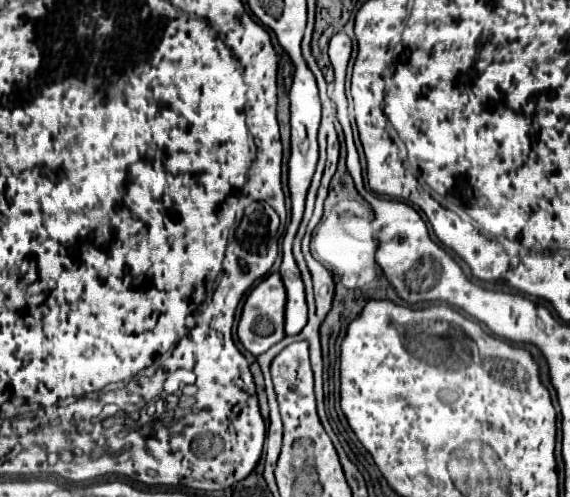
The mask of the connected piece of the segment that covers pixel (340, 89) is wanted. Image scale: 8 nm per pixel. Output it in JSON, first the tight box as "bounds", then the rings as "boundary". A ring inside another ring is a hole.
{"bounds":[329,33,353,125],"boundary":[[[337,33],[329,43],[329,59],[335,69],[333,101],[337,103],[337,119],[341,125],[351,125],[347,113],[347,97],[345,97],[345,73],[347,73],[347,63],[351,59],[351,51],[353,51],[351,39],[345,33]]]}

